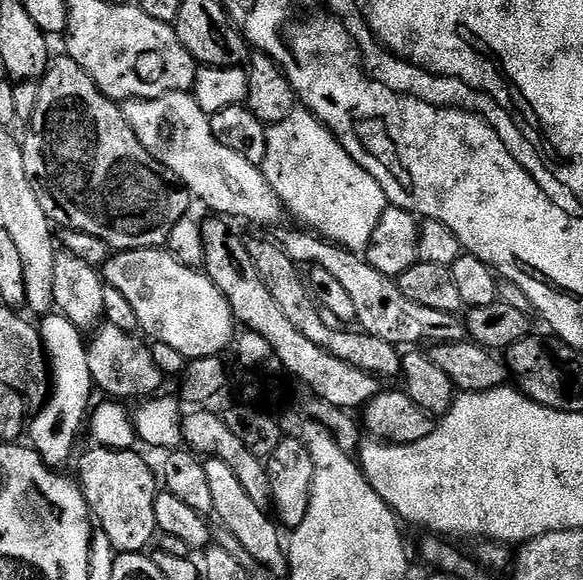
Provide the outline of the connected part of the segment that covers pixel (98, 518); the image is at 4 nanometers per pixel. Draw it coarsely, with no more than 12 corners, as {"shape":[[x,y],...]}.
{"shape":[[93,447],[79,484],[117,553],[159,533],[159,477],[137,451]]}

